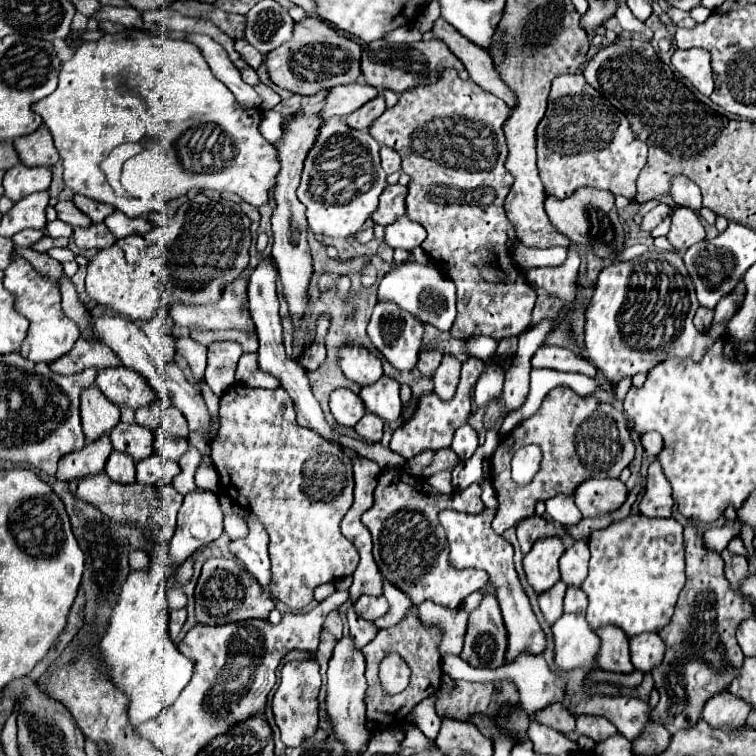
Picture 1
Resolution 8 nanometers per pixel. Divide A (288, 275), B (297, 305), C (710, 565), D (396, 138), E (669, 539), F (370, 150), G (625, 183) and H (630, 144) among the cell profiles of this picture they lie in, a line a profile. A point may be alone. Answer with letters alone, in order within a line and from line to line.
A B
C
D
E
F
G H

